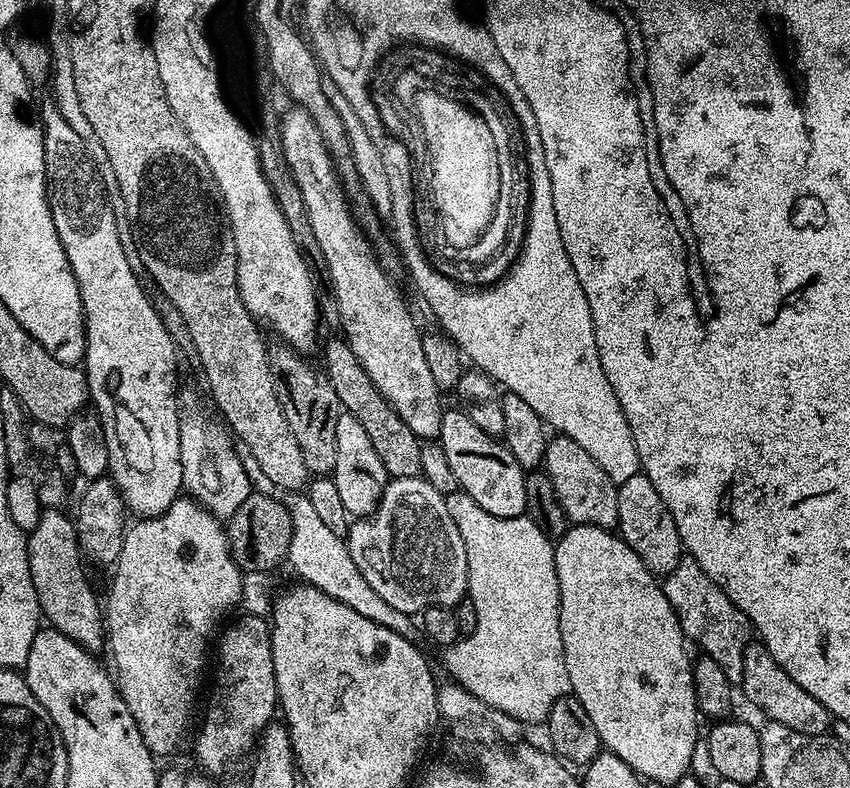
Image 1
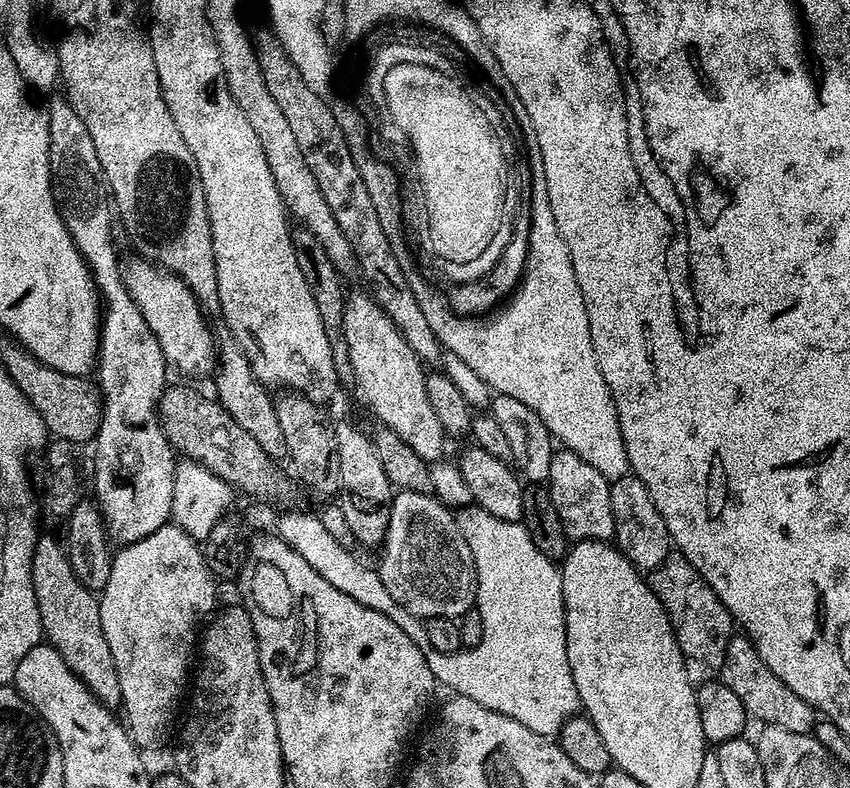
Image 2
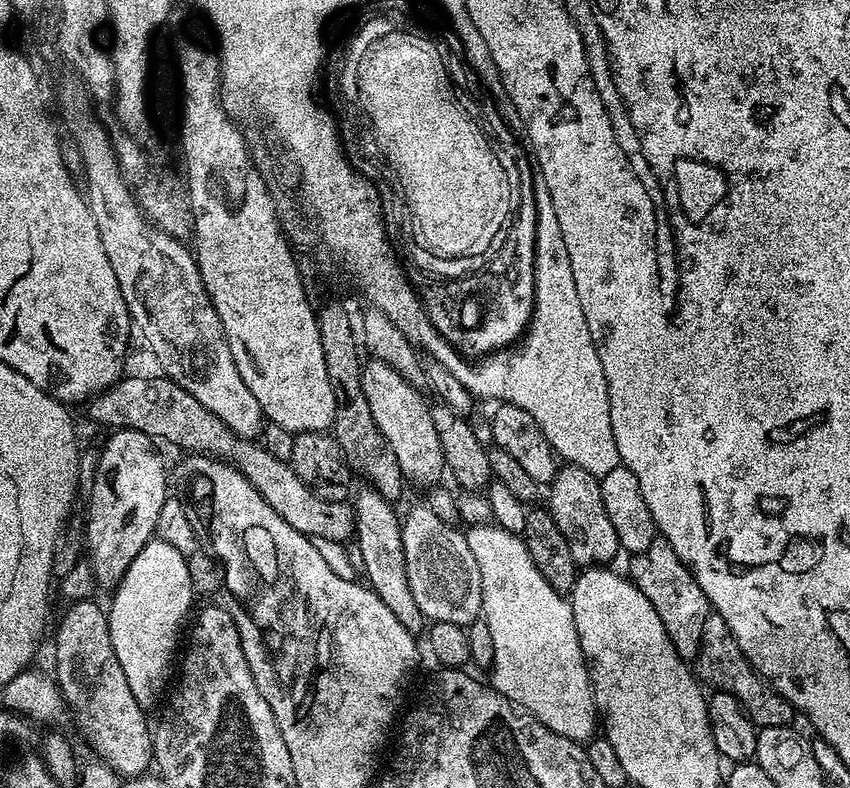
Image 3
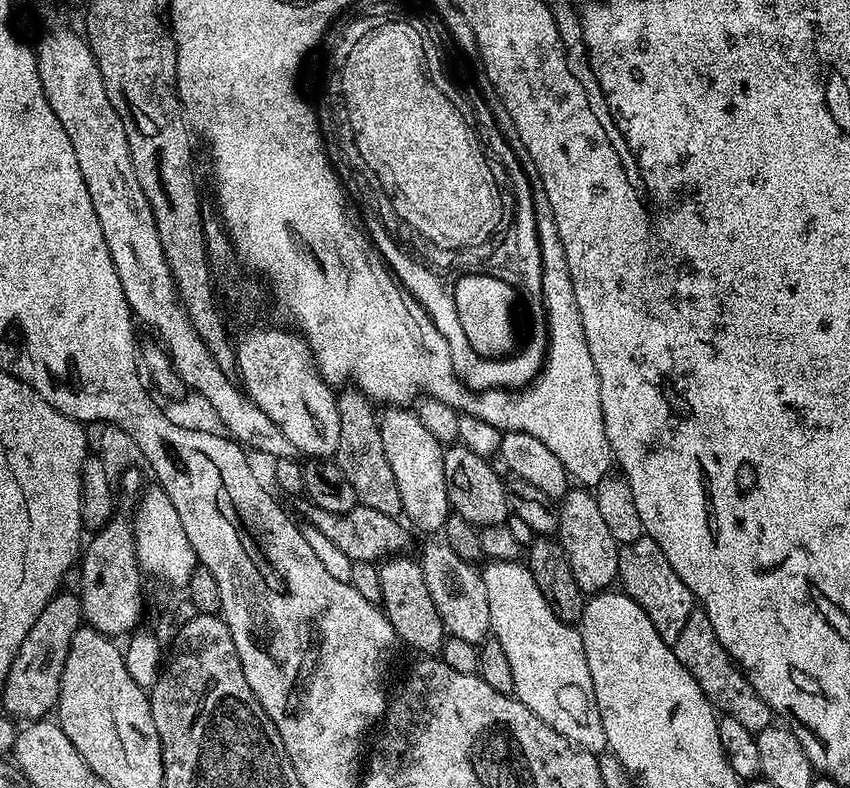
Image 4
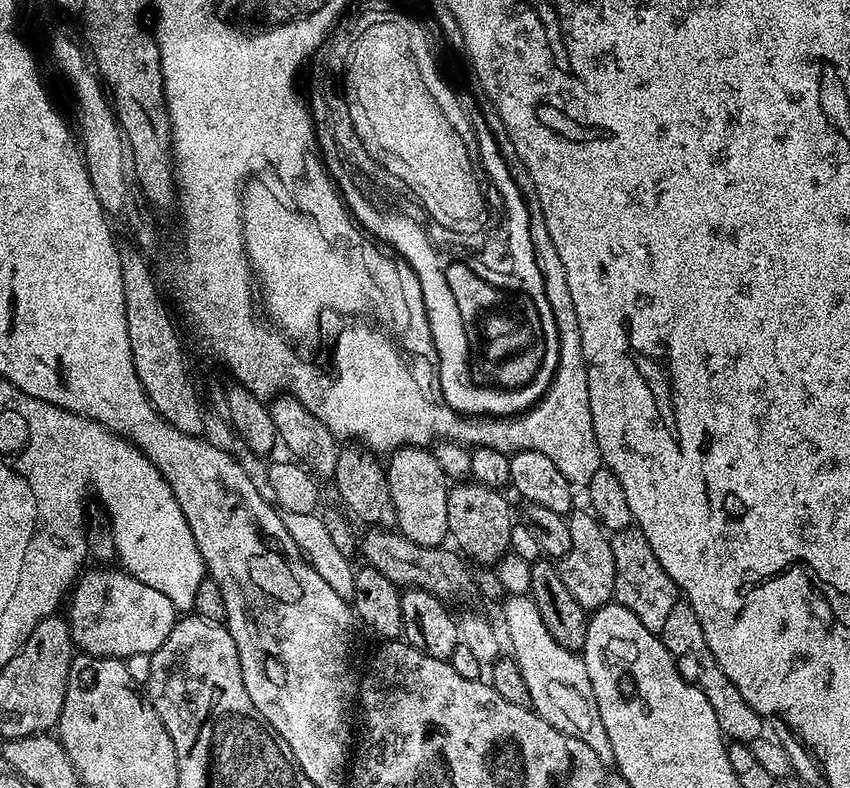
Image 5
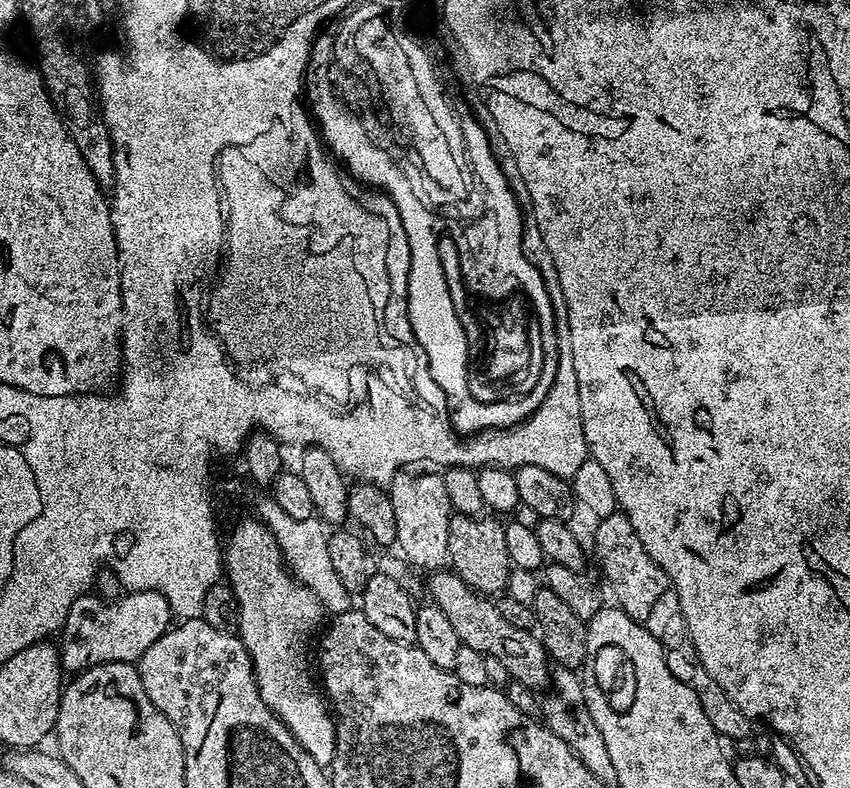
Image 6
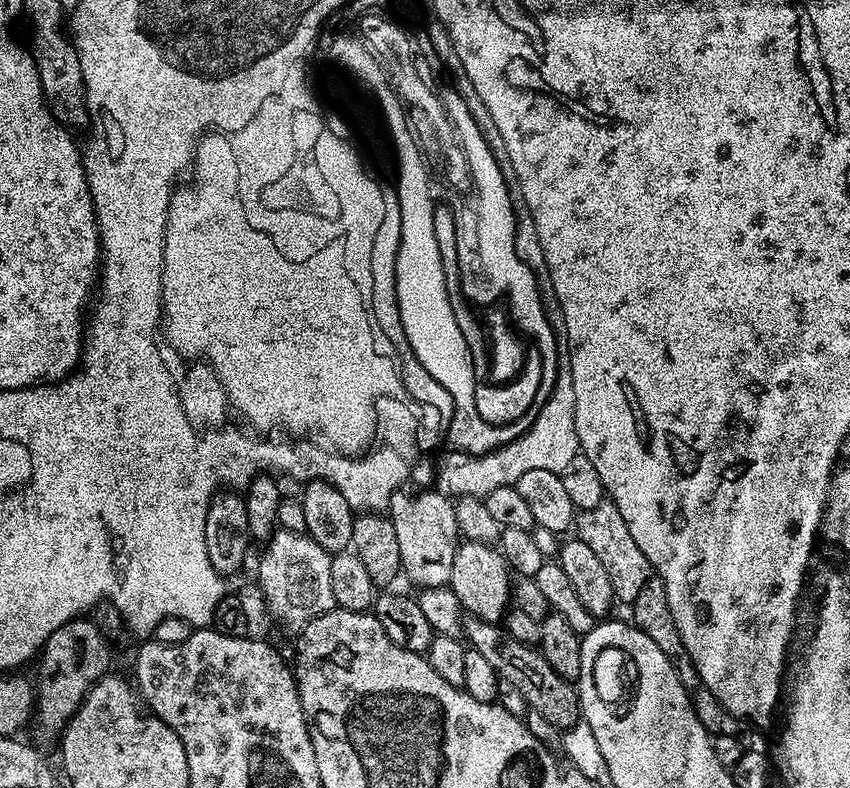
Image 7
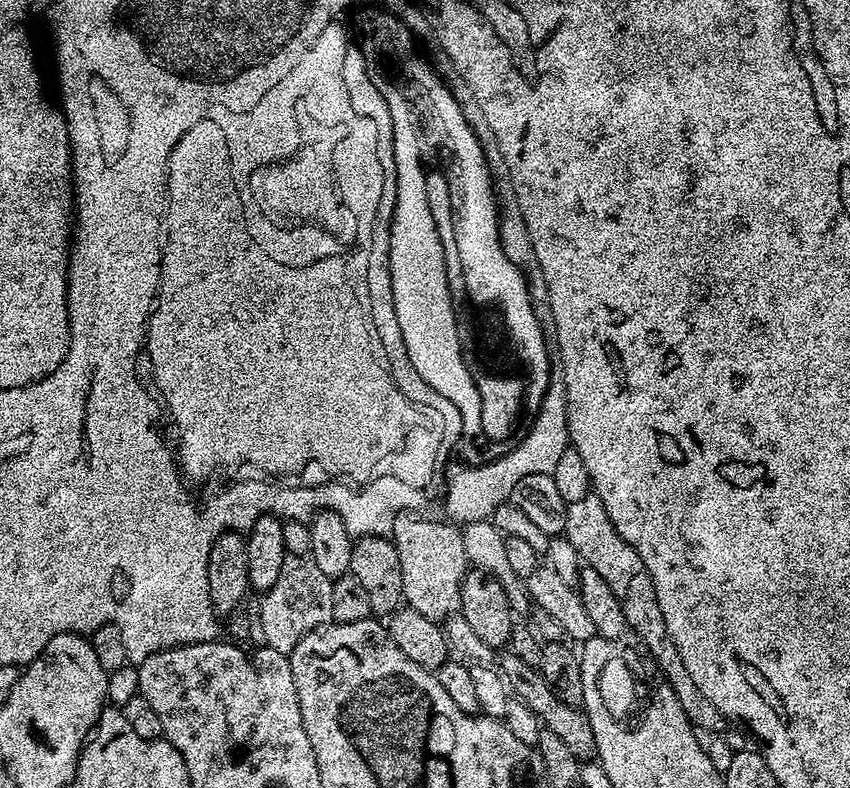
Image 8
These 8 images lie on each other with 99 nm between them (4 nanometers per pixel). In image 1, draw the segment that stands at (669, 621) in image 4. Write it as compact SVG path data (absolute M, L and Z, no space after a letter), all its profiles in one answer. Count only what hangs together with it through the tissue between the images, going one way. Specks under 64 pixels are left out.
M681 558L678 566L663 577L662 587L670 606L674 606L674 614L685 637L693 645L696 643L703 655L714 658L714 662L728 672L729 680L739 681L744 651L754 636L753 626L746 614L730 602L730 598L712 581L710 574L706 574L706 570L702 570L702 566L691 558Z

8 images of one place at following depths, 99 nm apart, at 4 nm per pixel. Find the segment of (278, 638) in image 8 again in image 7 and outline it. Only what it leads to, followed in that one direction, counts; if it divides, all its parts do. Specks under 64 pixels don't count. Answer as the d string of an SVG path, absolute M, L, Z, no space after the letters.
M279 529L269 537L258 566L258 582L267 608L284 626L299 631L314 617L336 607L331 589L331 553L322 550L307 533Z

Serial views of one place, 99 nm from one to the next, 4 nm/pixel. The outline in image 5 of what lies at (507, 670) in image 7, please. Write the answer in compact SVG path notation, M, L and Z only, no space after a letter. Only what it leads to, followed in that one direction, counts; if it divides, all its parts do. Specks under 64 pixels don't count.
M372 526L365 532L368 533L358 540L359 555L364 555L363 563L369 568L377 568L397 586L421 588L445 602L453 602L463 592L473 591L469 561L459 551L448 549L448 546L422 546L403 536L399 530L390 528Z

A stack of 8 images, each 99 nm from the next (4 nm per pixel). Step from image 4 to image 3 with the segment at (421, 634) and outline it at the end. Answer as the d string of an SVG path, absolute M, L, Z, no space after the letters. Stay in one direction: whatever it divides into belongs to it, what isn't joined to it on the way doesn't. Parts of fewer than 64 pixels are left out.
M371 486L357 491L354 496L354 511L356 514L356 530L354 540L362 548L365 568L362 576L369 588L386 602L388 609L413 634L425 631L426 618L414 602L414 594L410 594L410 582L406 578L406 554L402 550L401 517L396 516L393 501L382 498Z

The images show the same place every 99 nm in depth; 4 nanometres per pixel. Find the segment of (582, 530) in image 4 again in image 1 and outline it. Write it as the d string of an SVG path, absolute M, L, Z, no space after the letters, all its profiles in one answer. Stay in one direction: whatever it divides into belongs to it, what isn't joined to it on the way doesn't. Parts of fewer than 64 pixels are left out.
M553 435L544 451L543 471L548 473L550 482L554 482L554 494L558 498L558 506L566 514L569 525L589 524L609 530L616 528L618 522L618 485L606 474L578 442L569 436Z

